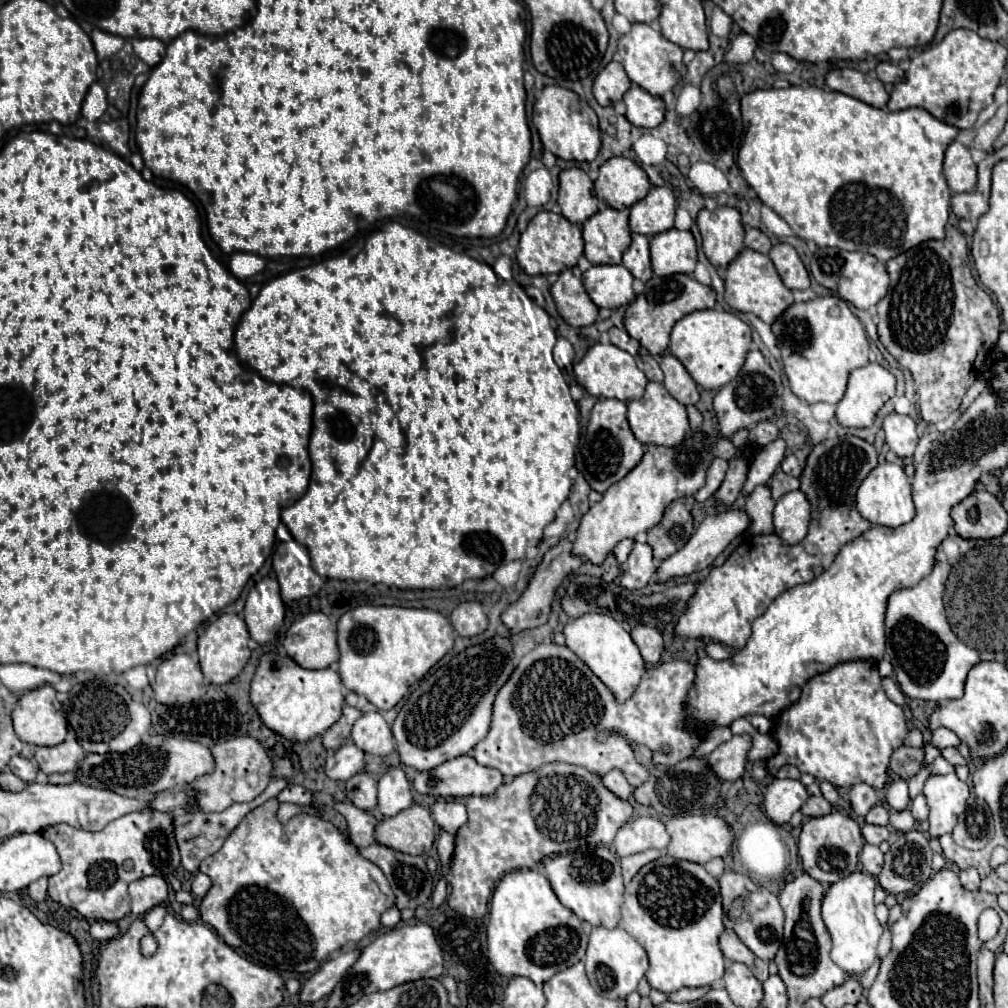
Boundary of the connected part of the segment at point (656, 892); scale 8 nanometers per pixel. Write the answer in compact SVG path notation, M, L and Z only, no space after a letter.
M667 854L645 864L625 888L619 926L647 950L647 980L655 990L669 994L683 986L711 986L723 978L725 956L719 948L719 934L725 928L721 892L717 878L705 866Z

